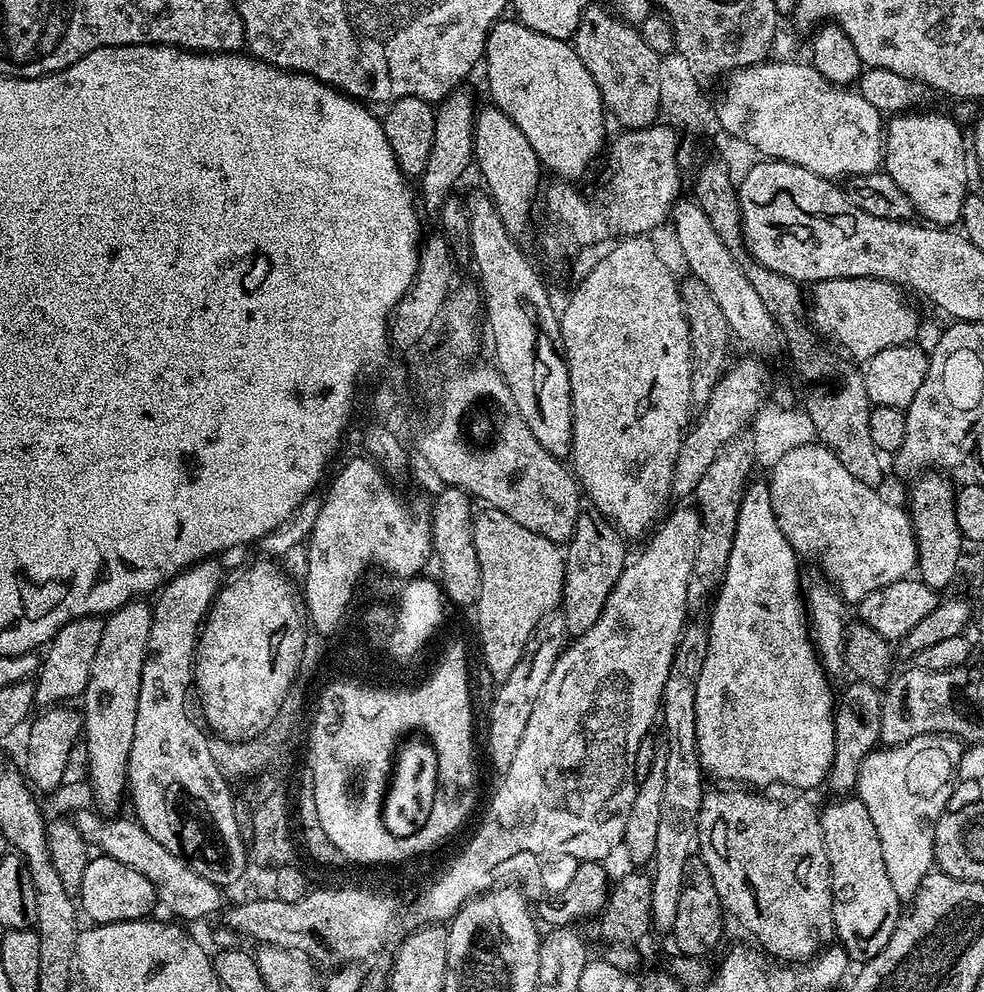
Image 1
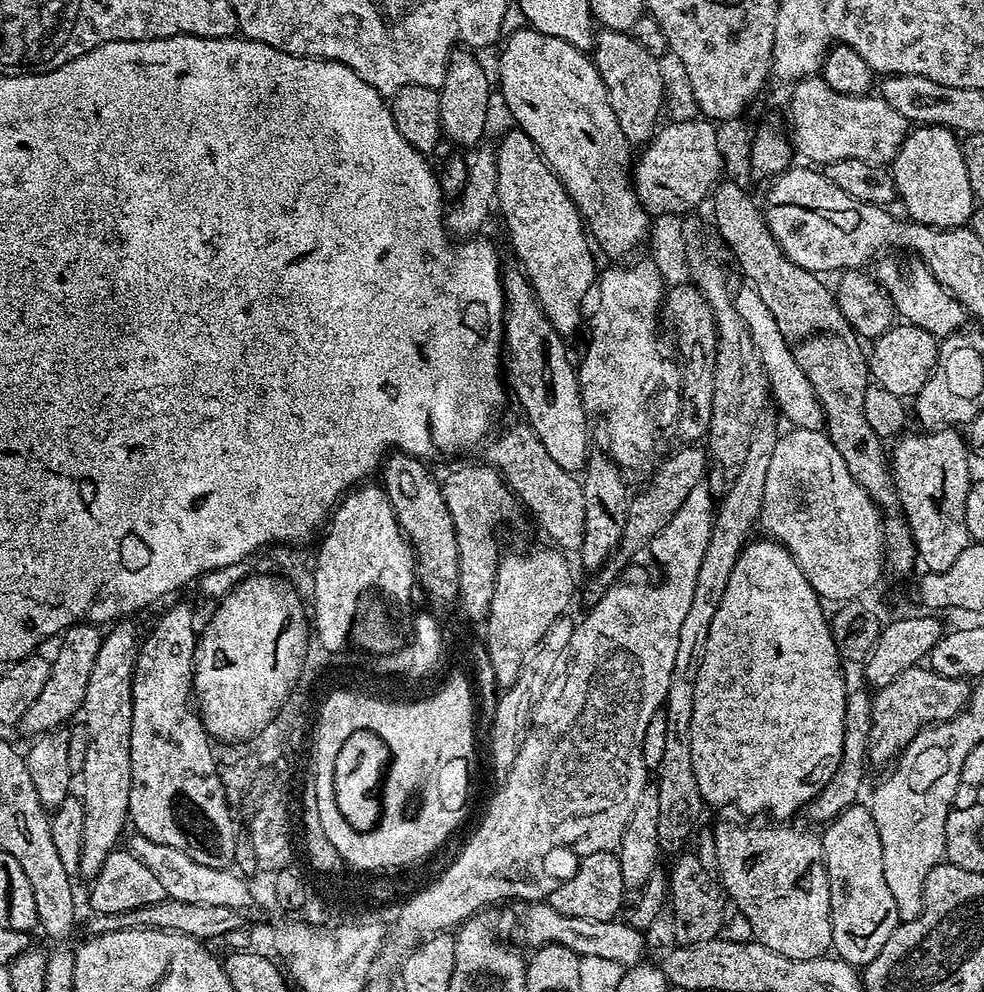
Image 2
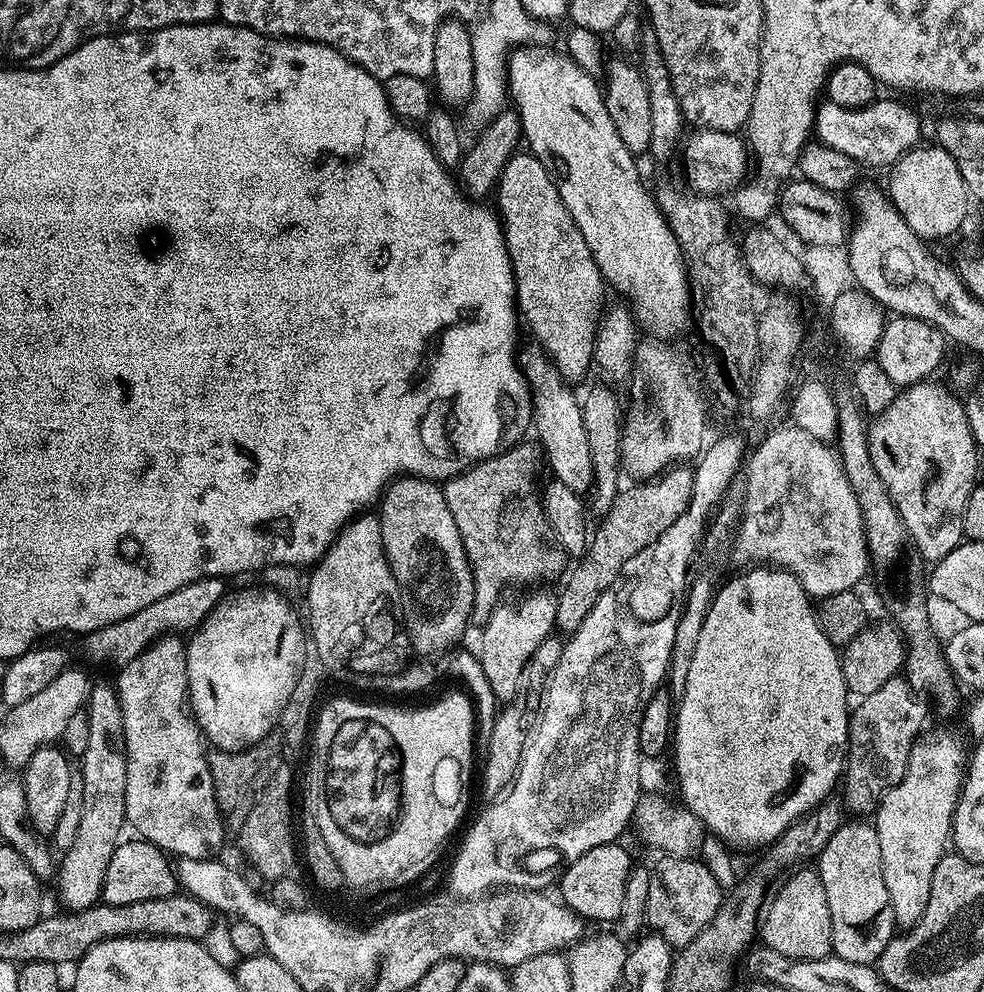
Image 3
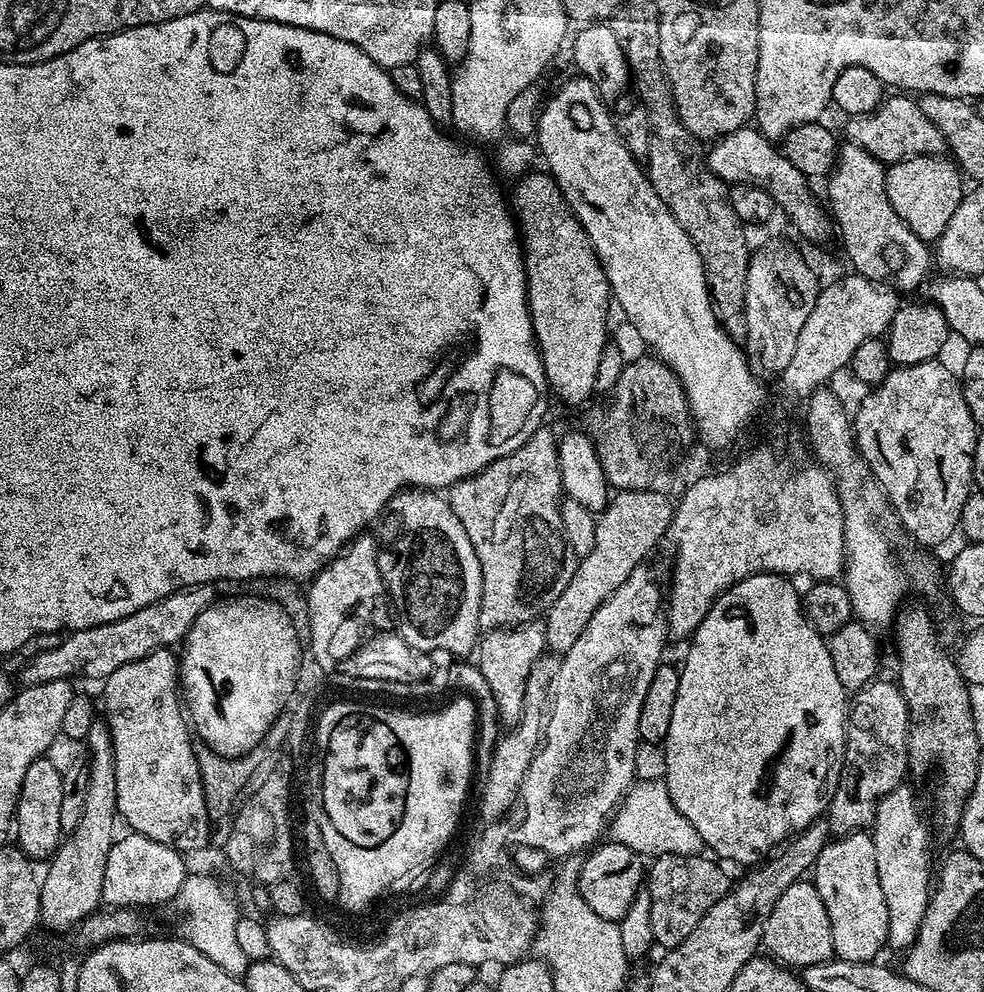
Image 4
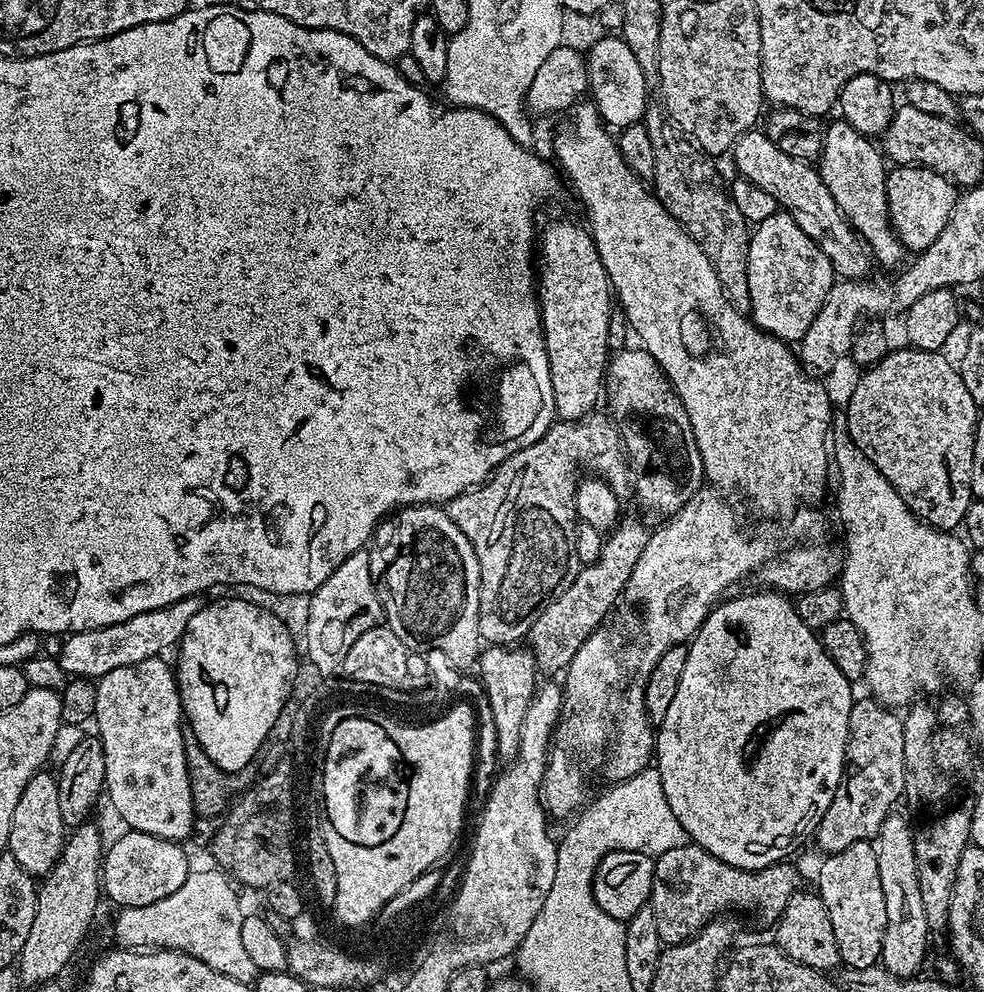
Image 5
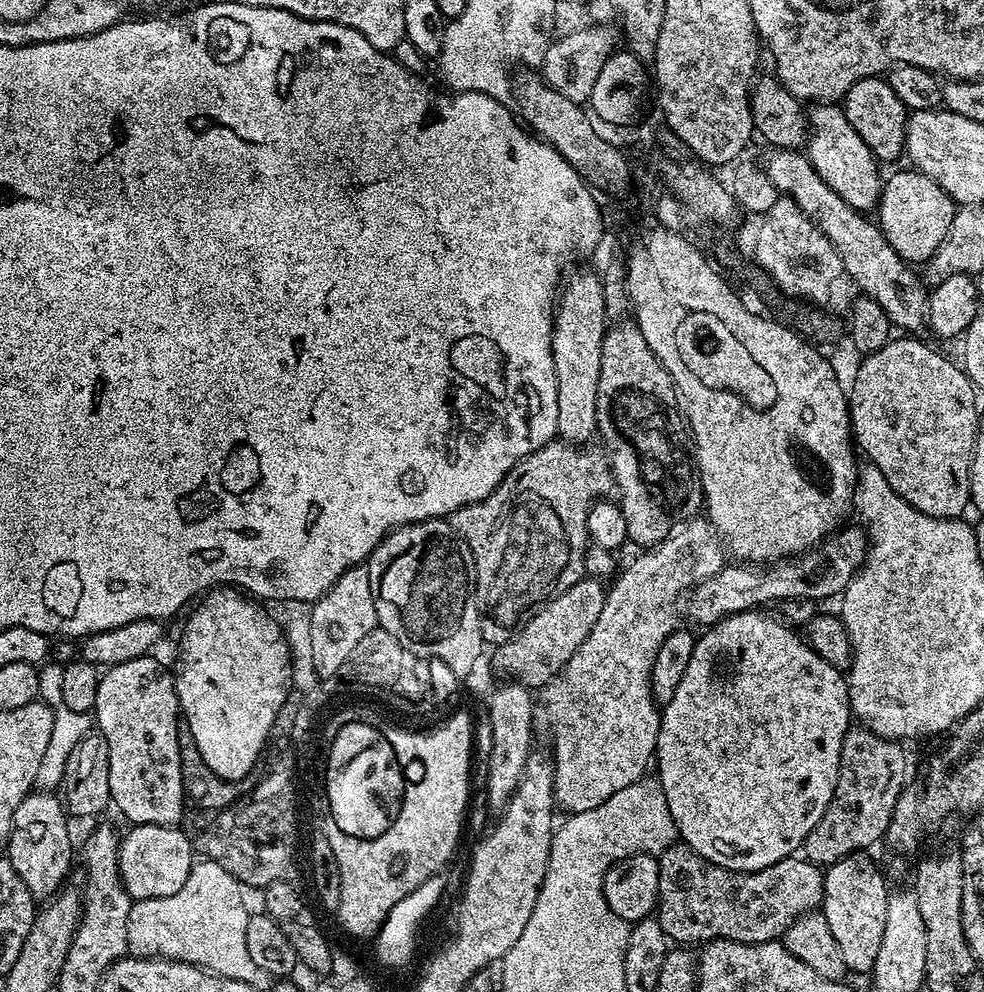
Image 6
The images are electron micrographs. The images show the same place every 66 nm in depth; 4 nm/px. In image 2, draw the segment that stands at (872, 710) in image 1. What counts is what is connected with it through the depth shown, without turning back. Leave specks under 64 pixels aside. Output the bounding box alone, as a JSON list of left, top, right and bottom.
[806,690,872,826]

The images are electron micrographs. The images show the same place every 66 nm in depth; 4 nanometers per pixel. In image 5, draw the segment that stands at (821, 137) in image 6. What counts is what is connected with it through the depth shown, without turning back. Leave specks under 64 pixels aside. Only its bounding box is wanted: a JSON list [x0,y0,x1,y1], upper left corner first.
[818,118,906,269]

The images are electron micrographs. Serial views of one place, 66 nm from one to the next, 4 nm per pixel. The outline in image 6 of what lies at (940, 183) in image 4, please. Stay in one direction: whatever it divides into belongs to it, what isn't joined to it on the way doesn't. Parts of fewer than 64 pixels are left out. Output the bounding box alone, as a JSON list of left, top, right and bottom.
[878,170,958,265]

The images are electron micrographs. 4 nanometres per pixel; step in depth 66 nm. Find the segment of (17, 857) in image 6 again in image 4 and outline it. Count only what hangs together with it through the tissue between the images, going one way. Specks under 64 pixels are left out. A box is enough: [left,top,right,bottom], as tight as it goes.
[14,758,64,861]

